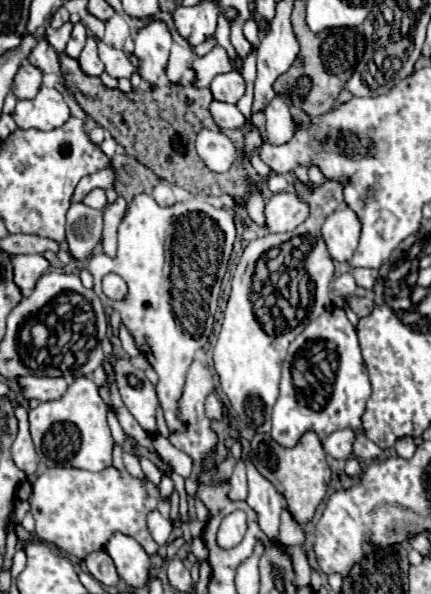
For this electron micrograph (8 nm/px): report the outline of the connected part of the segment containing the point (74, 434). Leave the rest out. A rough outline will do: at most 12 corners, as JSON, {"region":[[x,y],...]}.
{"region":[[92,379],[30,409],[46,467],[102,471],[114,441]]}

